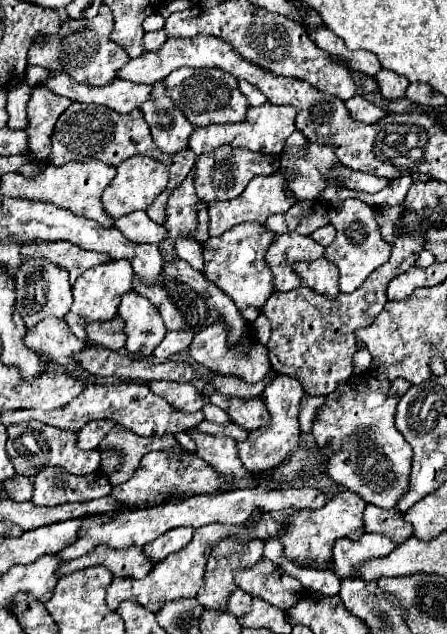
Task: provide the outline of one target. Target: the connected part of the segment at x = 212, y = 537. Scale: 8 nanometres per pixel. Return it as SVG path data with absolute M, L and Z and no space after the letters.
M263 513L263 517L259 519L257 527L253 531L247 531L243 525L203 525L199 529L195 529L195 535L191 539L191 543L187 547L183 547L183 551L169 555L167 559L159 561L151 573L143 579L133 579L133 577L115 577L111 581L111 585L107 587L107 607L111 611L115 611L119 607L121 601L135 601L139 605L143 605L145 609L157 613L167 601L177 601L177 599L191 599L195 595L195 591L199 589L199 583L203 579L203 571L205 571L205 563L207 563L207 555L211 551L211 547L227 537L227 535L239 535L239 539L251 539L251 535L267 539L267 537L277 537L279 531L279 521L275 521L269 513Z

